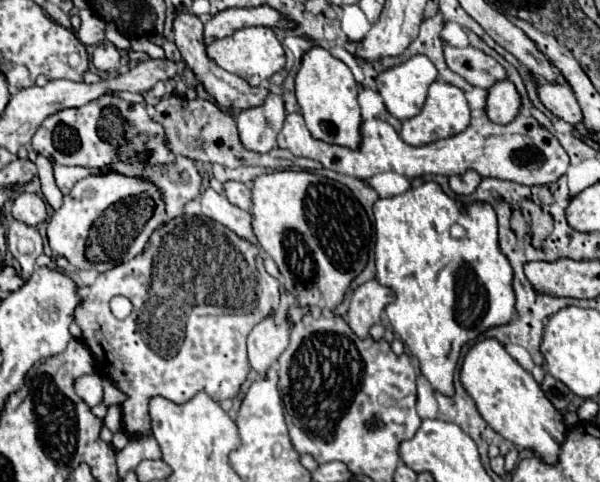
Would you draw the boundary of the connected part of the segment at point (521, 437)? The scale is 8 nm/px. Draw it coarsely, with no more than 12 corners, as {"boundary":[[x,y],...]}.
{"boundary":[[498,340],[470,348],[460,380],[490,428],[556,464],[568,432]]}

